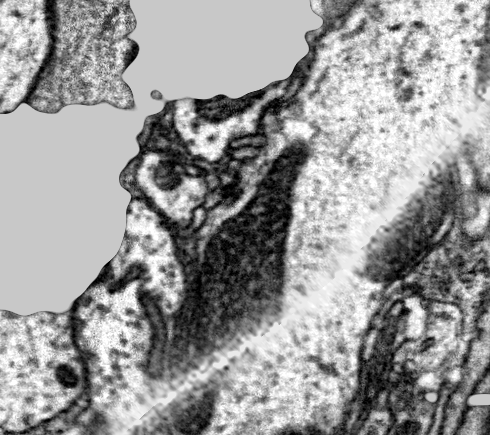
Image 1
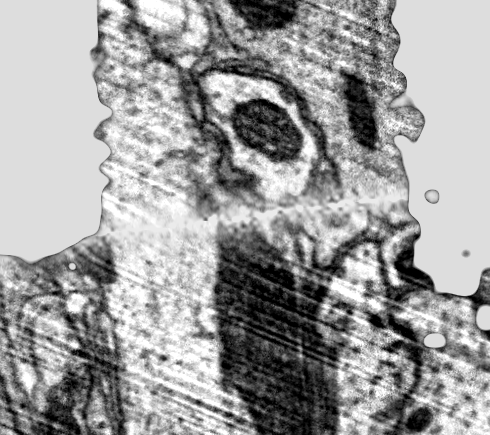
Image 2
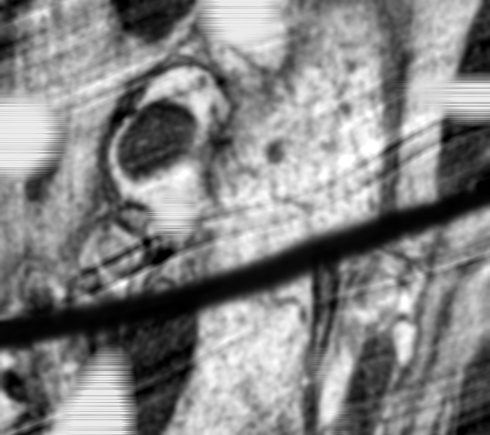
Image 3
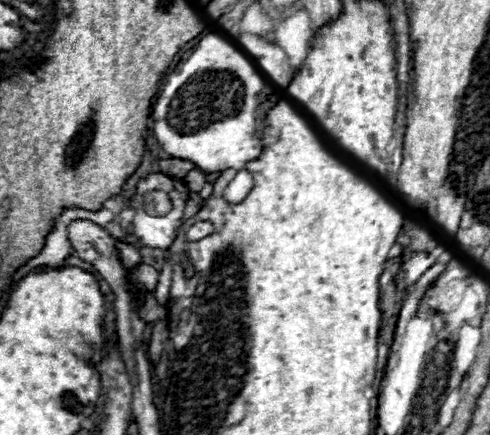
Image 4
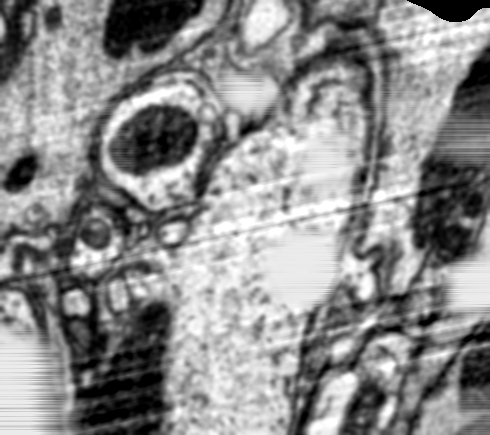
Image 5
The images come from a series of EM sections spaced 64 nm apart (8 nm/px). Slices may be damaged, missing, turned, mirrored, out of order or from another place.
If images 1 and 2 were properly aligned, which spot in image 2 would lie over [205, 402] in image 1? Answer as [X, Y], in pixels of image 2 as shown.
[269, 420]

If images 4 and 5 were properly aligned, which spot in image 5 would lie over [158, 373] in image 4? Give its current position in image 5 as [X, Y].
[81, 394]

